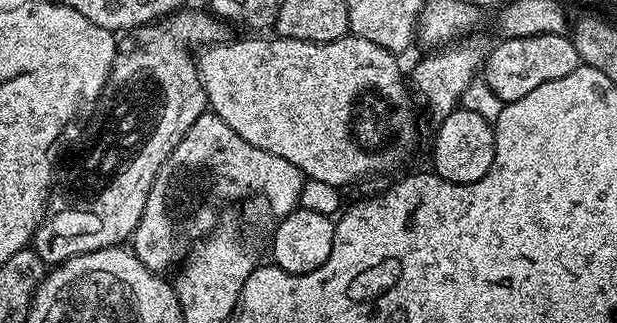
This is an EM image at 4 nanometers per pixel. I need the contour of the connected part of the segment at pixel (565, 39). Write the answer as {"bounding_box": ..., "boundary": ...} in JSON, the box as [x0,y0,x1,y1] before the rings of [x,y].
{"bounding_box":[482,33,582,103],"boundary":[[[562,33],[522,39],[509,37],[499,43],[501,45],[496,45],[493,49],[491,46],[487,54],[482,66],[482,80],[505,103],[522,99],[522,95],[530,95],[530,91],[534,91],[534,87],[542,87],[542,83],[550,83],[554,79],[562,79],[562,75],[570,75],[570,71],[582,64],[571,36]]]}

